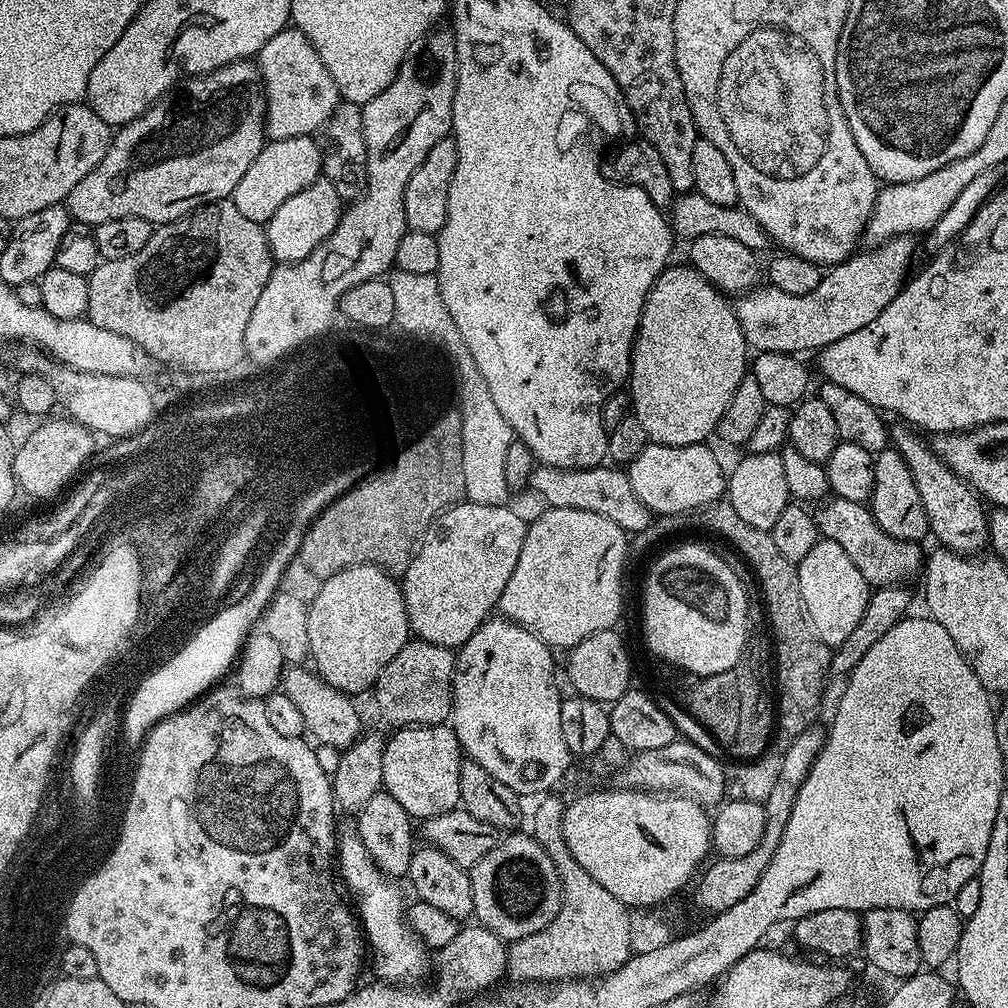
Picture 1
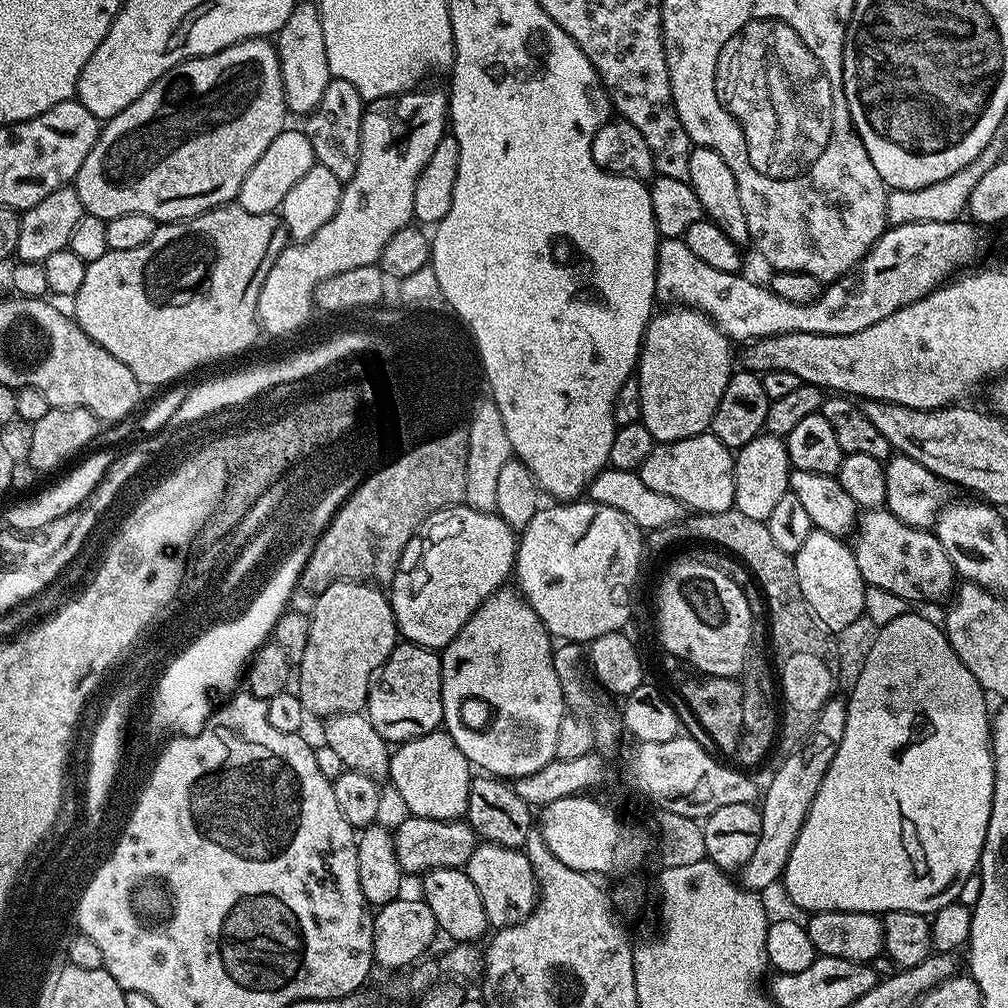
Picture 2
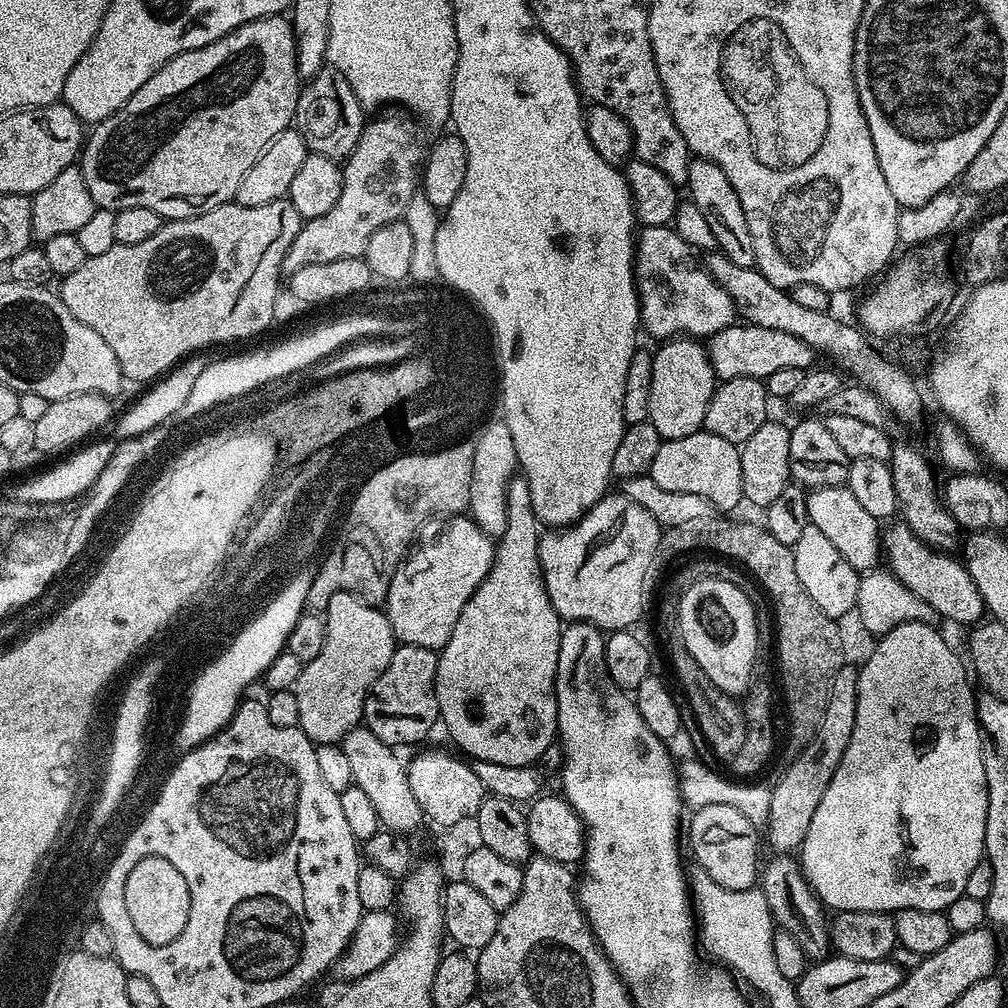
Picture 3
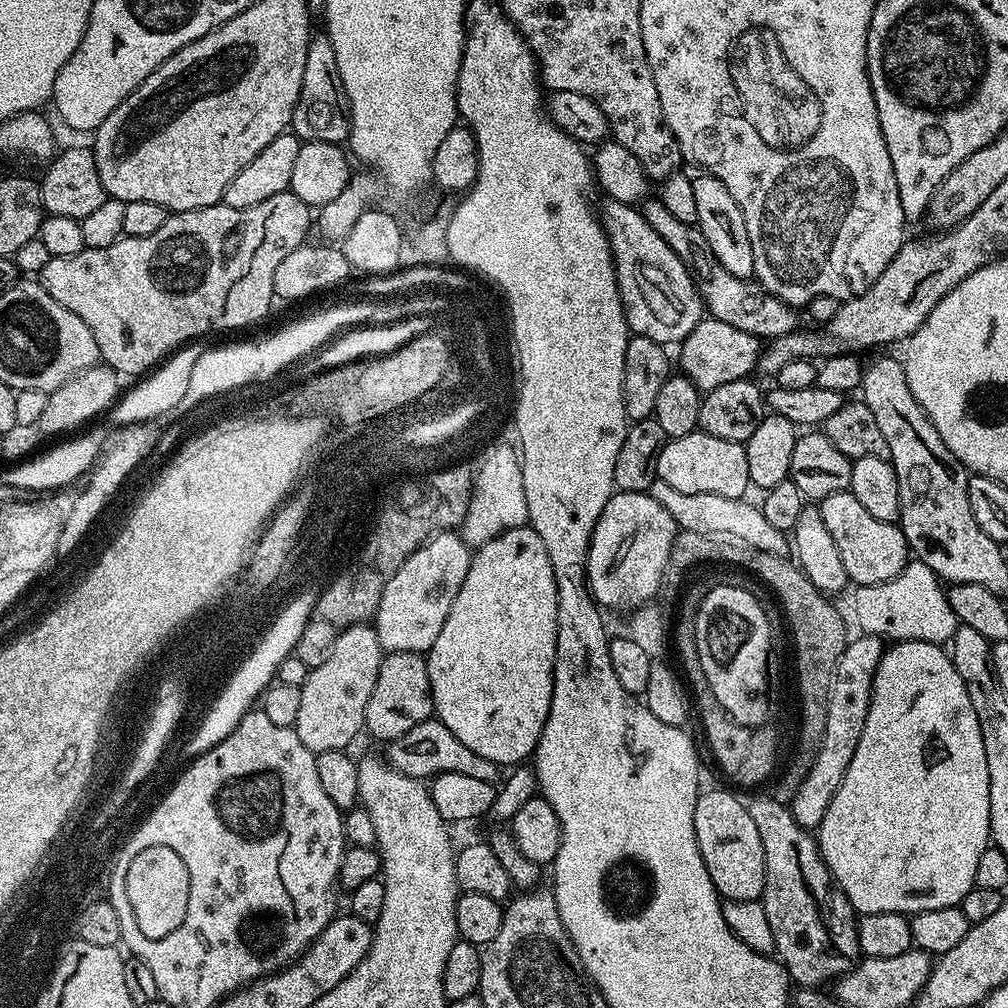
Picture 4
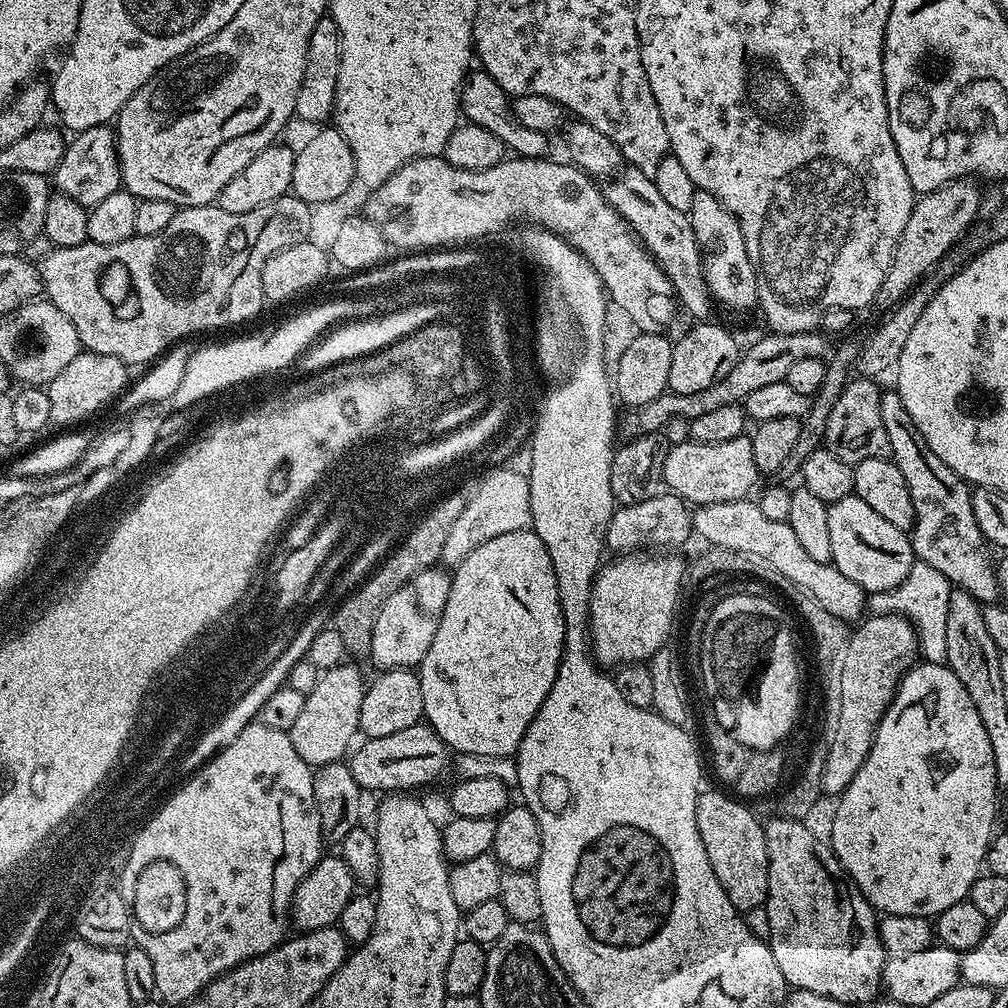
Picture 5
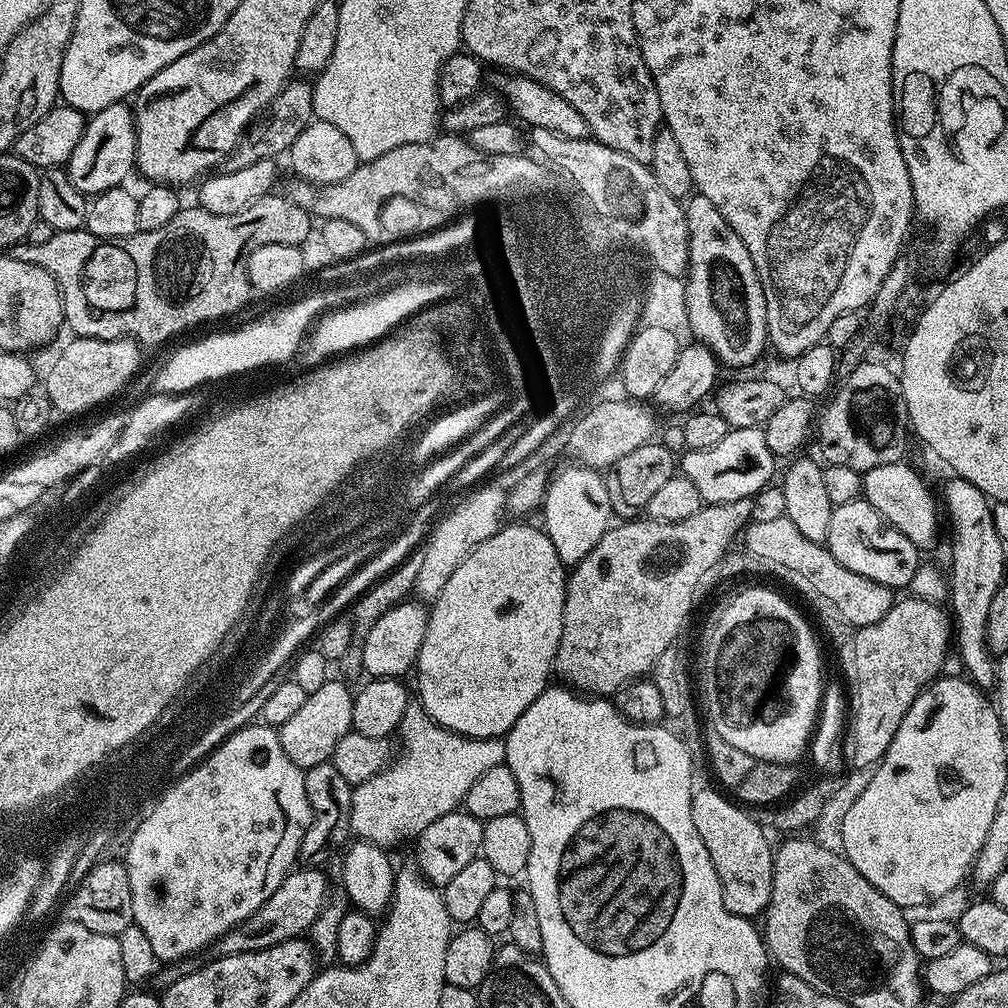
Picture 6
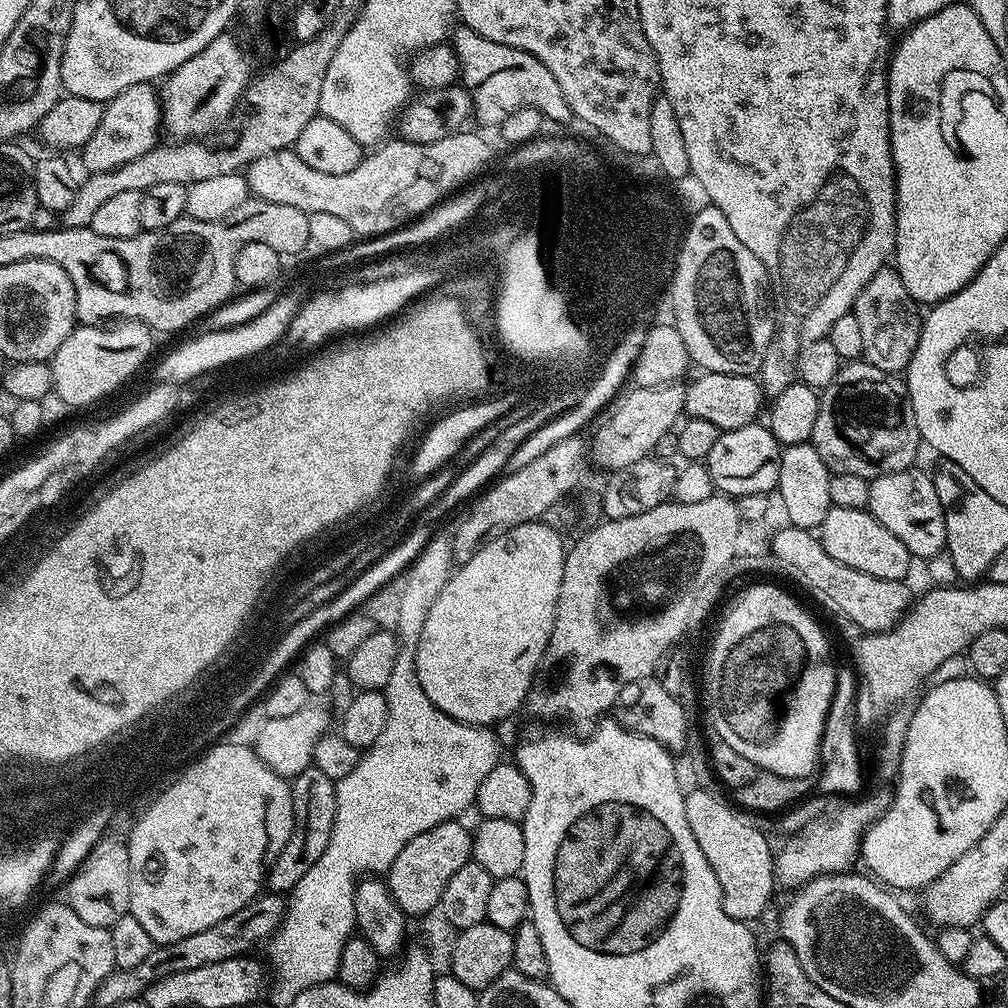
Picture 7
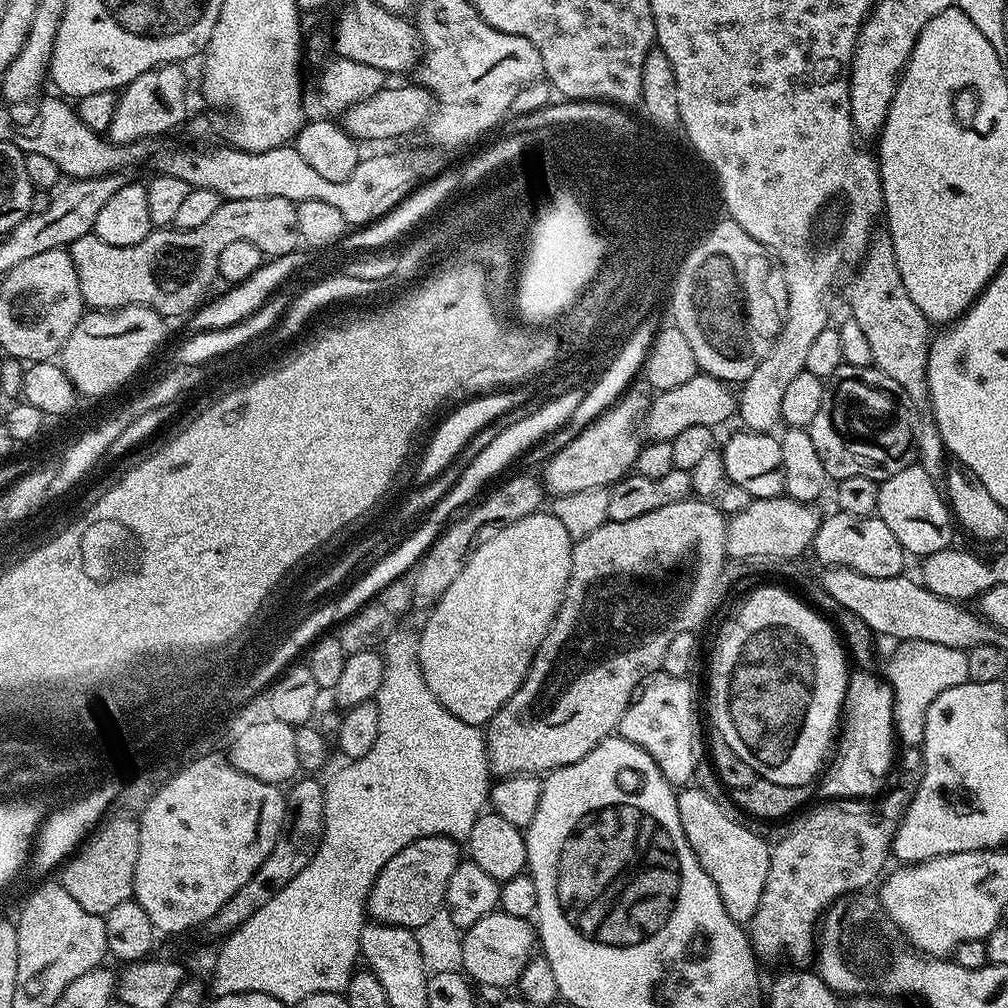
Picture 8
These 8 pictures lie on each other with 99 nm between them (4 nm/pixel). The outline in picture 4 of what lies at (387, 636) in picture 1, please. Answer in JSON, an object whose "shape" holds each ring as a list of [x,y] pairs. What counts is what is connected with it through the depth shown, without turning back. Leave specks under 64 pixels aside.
{"shape":[[[354,624],[343,629],[334,642],[334,650],[322,666],[311,669],[300,685],[302,706],[294,725],[302,746],[317,754],[330,750],[344,750],[364,728],[366,702],[378,678],[382,649],[375,627]]]}

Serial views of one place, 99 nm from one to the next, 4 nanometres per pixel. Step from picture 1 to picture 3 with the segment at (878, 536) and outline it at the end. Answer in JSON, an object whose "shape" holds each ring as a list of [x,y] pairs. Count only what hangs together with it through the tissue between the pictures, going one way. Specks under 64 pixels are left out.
{"shape":[[[892,522],[882,532],[882,552],[886,557],[887,571],[896,576],[898,582],[906,586],[907,590],[913,591],[927,606],[933,608],[937,617],[945,616],[956,624],[968,624],[975,626],[985,619],[986,609],[982,602],[982,594],[978,594],[978,586],[974,586],[974,578],[970,578],[968,569],[955,555],[940,552],[932,548],[926,542],[922,542],[914,530],[910,530],[903,522]]]}

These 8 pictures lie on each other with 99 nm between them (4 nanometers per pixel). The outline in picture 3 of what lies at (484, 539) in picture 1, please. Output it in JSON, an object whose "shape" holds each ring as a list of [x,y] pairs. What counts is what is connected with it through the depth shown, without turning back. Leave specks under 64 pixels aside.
{"shape":[[[467,515],[449,516],[437,524],[440,525],[424,541],[421,539],[411,549],[410,555],[394,574],[386,601],[386,615],[397,641],[400,644],[426,646],[433,650],[442,649],[446,642],[450,642],[450,634],[454,634],[454,622],[458,622],[458,614],[462,614],[466,602],[470,602],[474,590],[478,590],[496,557],[493,537],[487,536]]]}

